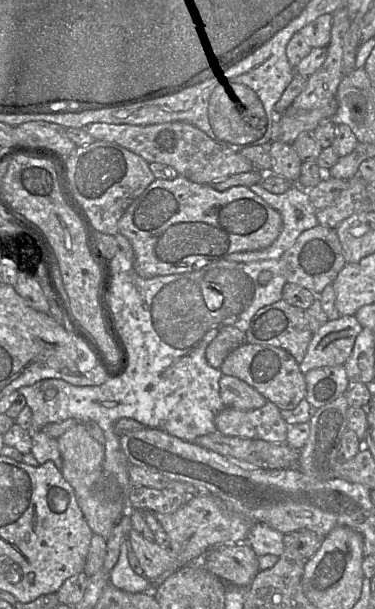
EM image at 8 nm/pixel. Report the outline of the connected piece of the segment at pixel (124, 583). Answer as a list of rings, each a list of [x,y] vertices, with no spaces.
[[[126,539],[121,544],[120,556],[116,565],[109,574],[109,582],[118,589],[128,593],[151,592],[152,587],[144,575],[133,571],[128,560],[128,552],[132,549],[130,540]]]

